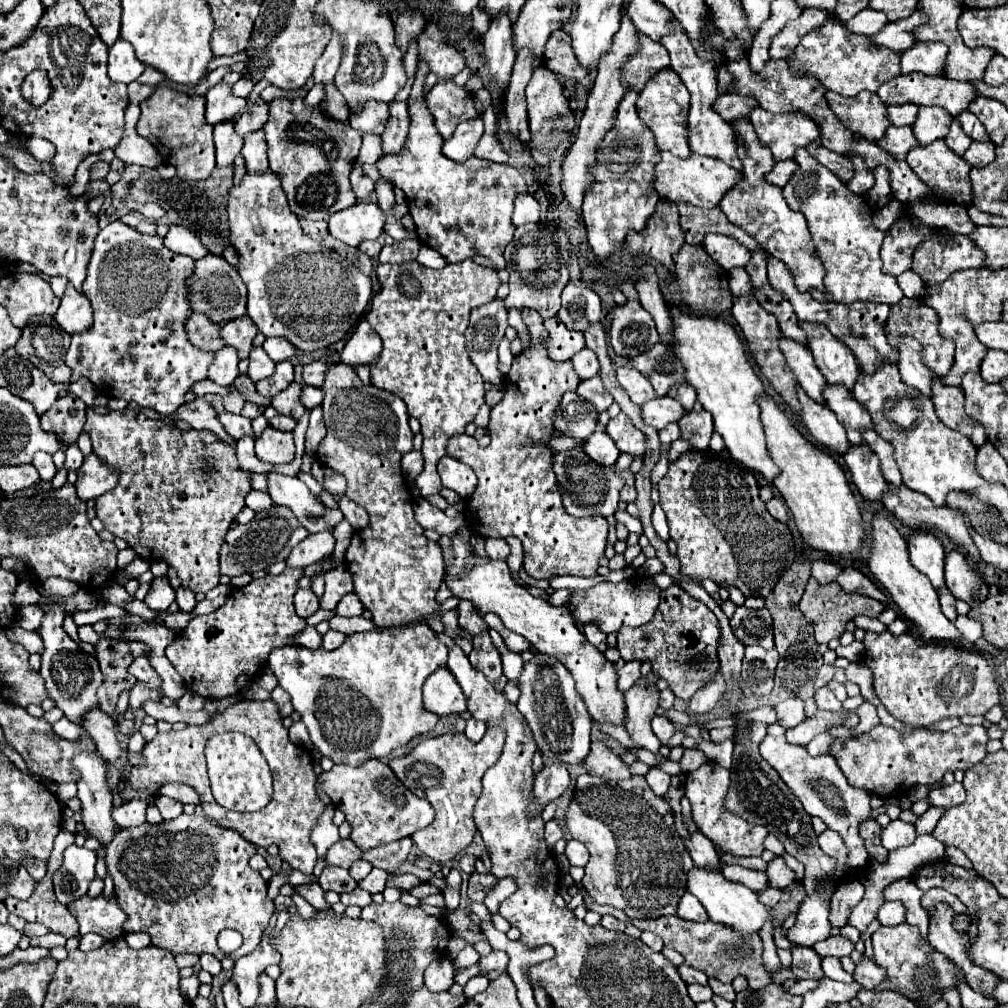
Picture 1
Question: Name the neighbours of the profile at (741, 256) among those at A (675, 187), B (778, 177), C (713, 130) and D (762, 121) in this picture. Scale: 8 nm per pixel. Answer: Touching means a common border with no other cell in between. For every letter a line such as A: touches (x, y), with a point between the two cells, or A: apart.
A: apart
B: apart
C: apart
D: apart

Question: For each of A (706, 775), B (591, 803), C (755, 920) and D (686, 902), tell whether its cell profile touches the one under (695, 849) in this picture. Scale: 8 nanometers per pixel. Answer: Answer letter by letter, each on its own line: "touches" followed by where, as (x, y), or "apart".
A: touches (706, 836)
B: touches (688, 852)
C: touches (706, 867)
D: apart

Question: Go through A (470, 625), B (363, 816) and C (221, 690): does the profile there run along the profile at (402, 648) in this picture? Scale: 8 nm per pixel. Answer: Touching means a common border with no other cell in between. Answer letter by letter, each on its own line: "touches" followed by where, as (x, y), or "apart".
A: apart
B: touches (357, 765)
C: touches (277, 648)

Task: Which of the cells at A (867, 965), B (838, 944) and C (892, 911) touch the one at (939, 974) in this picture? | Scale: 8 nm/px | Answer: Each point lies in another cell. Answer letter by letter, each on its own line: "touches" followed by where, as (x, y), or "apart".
A: touches (885, 973)
B: apart
C: touches (892, 925)

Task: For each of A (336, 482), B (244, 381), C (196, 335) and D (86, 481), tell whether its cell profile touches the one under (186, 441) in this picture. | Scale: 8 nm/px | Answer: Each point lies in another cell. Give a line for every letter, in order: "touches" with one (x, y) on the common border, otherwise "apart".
A: apart
B: apart
C: apart
D: touches (111, 466)

